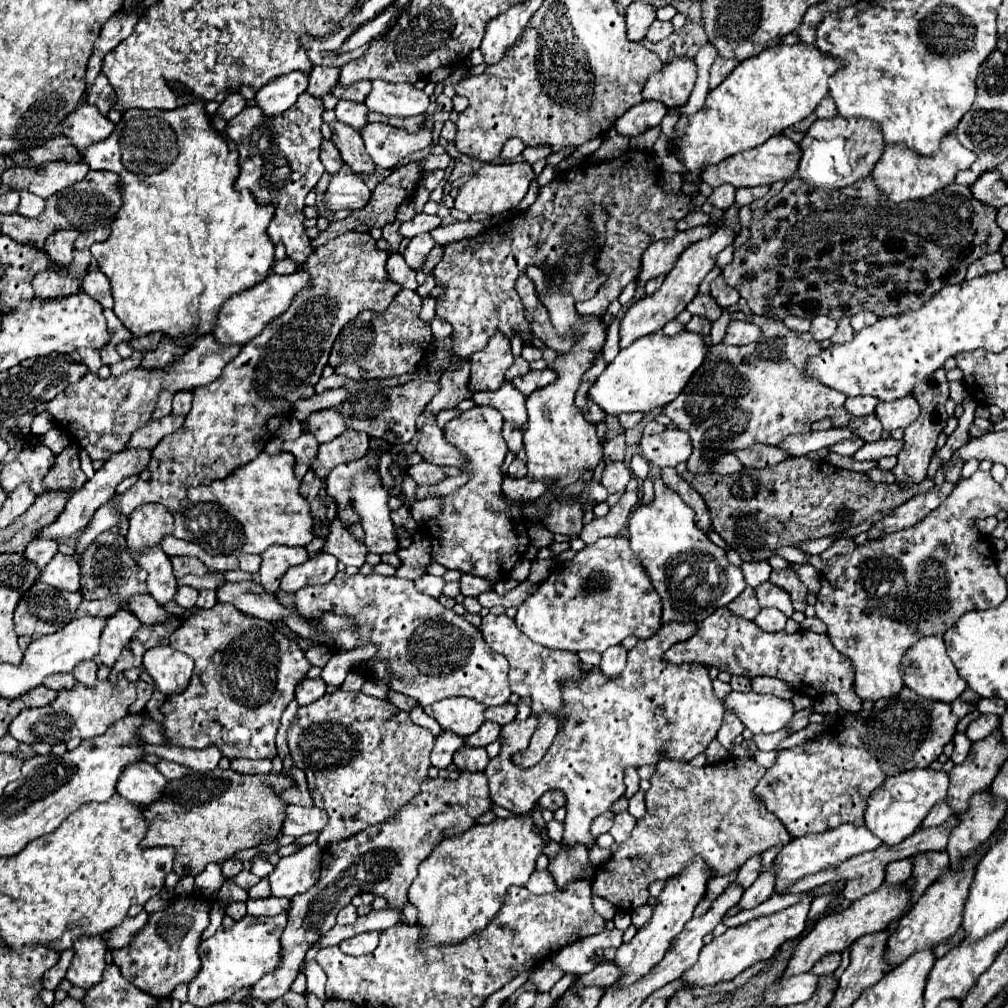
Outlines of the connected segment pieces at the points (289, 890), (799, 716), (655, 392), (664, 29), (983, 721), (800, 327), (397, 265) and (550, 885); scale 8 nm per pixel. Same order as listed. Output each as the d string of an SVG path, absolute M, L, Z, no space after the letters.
M313 842L295 854L281 858L275 864L275 870L269 874L273 896L293 898L295 894L307 892L319 880L321 854L321 846Z
M809 706L809 708L805 708L805 710L799 710L797 714L795 714L795 718L793 718L793 722L789 724L789 728L793 730L793 732L797 732L797 730L801 730L801 728L805 728L807 724L809 724L809 716L813 714L815 710L813 710L813 706Z
M687 330L677 336L665 336L663 332L641 336L607 364L603 374L589 388L587 398L613 416L623 412L651 412L655 408L663 408L677 398L677 394L689 382L691 374L701 366L705 350L707 340Z
M655 20L647 32L647 40L649 42L659 42L663 38L667 38L669 34L673 32L673 26L671 22L661 22L661 20Z
M981 714L977 720L973 720L967 728L967 738L971 742L977 742L977 740L983 740L987 738L995 728L999 726L999 716L995 714Z
M787 316L783 322L789 329L798 332L808 332L811 326L809 318L799 318L798 316Z
M391 254L389 260L387 260L387 274L389 274L389 280L399 284L401 288L407 288L407 290L417 290L417 280L415 280L415 270L411 270L403 256L401 254Z
M535 870L535 872L531 874L531 878L529 878L529 882L527 882L525 888L527 888L531 894L553 894L553 892L557 890L557 886L555 886L553 876L549 874L549 870L543 870L543 872Z

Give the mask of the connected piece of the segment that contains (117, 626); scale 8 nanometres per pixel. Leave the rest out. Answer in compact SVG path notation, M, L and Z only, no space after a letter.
M129 610L115 612L107 620L107 626L101 634L101 652L99 652L101 662L111 668L139 628L141 628L141 622L133 612Z

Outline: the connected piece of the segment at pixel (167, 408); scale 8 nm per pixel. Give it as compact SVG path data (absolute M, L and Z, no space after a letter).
M161 392L159 394L159 398L157 398L157 406L155 406L155 410L153 410L153 414L151 414L151 418L163 418L163 416L167 416L167 414L171 414L171 400L173 400L173 392Z

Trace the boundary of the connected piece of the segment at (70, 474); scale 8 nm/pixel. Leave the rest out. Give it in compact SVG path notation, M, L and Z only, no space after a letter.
M69 444L61 454L55 456L55 462L45 476L47 490L79 490L87 482L79 466L79 446Z

